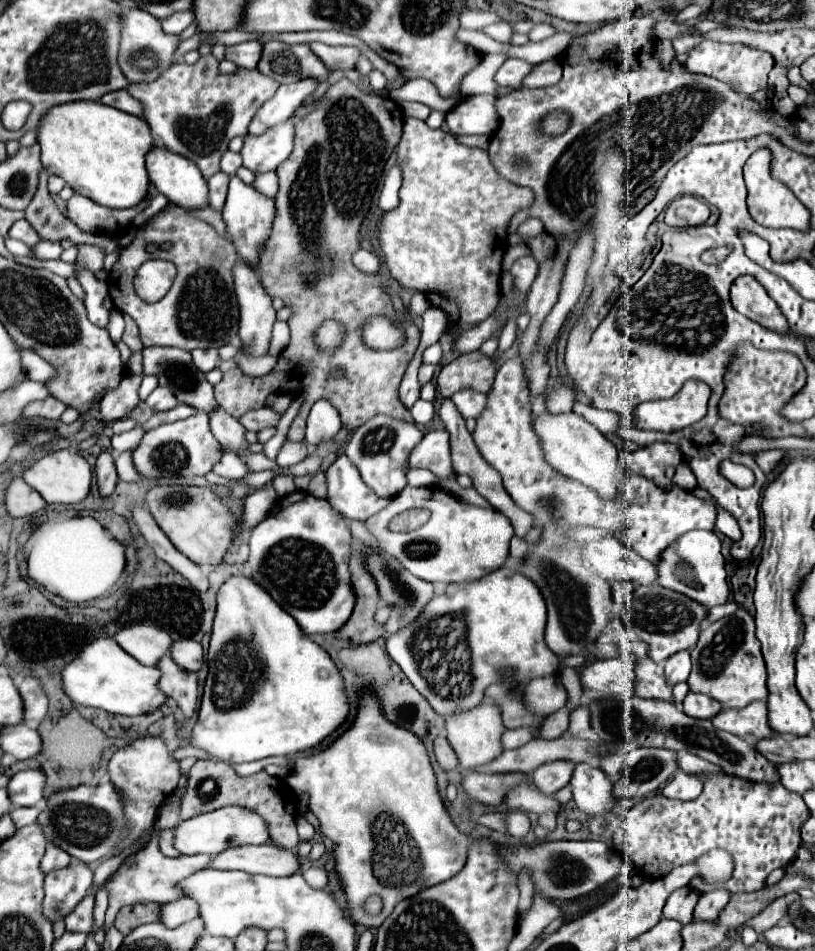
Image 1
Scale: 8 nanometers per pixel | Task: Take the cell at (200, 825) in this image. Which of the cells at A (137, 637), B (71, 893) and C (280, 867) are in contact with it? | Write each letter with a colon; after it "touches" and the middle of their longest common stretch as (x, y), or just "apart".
A: apart
B: apart
C: touches (240, 846)

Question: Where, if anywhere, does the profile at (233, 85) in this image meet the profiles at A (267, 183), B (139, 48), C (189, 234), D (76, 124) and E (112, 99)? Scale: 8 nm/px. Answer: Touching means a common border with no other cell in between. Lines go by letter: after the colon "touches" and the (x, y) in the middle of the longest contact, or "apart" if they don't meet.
A: apart
B: touches (152, 79)
C: apart
D: touches (150, 129)
E: touches (136, 100)

